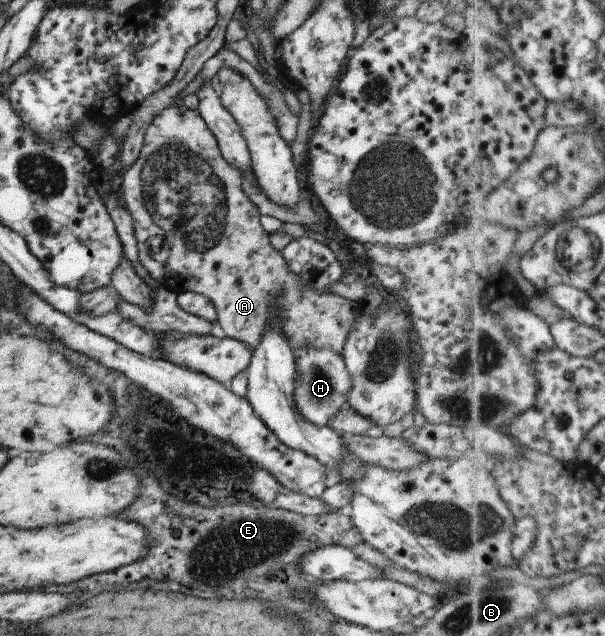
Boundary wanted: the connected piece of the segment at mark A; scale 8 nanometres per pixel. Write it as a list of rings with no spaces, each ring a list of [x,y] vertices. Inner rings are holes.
[[[172,105],[163,108],[155,117],[154,120],[147,126],[141,150],[136,161],[129,164],[129,167],[124,170],[120,190],[120,200],[122,204],[128,209],[130,217],[133,220],[133,229],[137,240],[137,257],[141,267],[148,271],[148,274],[157,282],[158,286],[165,287],[169,291],[176,293],[183,293],[184,291],[195,292],[205,296],[215,308],[217,314],[217,322],[220,328],[226,334],[226,337],[241,342],[250,352],[252,352],[261,342],[265,325],[267,324],[267,317],[271,306],[279,313],[277,316],[277,328],[282,331],[281,333],[287,340],[290,350],[292,352],[301,349],[308,345],[312,349],[327,348],[333,350],[335,353],[340,354],[343,349],[343,344],[349,335],[349,330],[353,327],[355,314],[357,313],[358,304],[355,301],[349,301],[334,293],[318,292],[315,288],[309,287],[298,275],[295,275],[290,267],[286,264],[282,253],[279,250],[274,250],[269,243],[269,234],[264,232],[261,227],[260,215],[254,204],[248,199],[240,189],[242,184],[239,170],[231,165],[219,151],[217,140],[202,120],[197,109],[189,109],[180,105]],[[164,247],[169,249],[168,257],[163,263],[154,261],[151,257],[158,254],[159,250]]]

